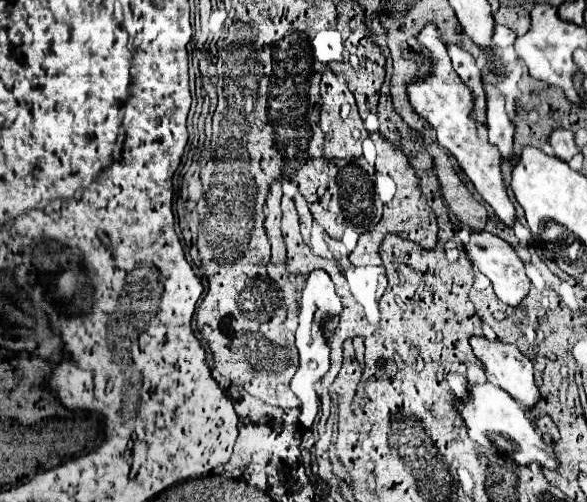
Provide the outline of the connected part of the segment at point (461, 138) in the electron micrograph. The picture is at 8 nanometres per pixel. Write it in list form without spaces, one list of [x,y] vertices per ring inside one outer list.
[[[427,23],[419,31],[417,41],[429,51],[431,73],[407,83],[407,101],[411,109],[417,113],[417,117],[425,119],[437,131],[439,145],[447,149],[451,157],[459,163],[459,167],[469,177],[469,181],[475,185],[483,201],[487,201],[495,209],[495,215],[499,217],[499,221],[511,227],[515,219],[515,207],[507,197],[507,189],[501,177],[501,169],[499,169],[501,155],[499,155],[499,149],[495,149],[495,145],[491,145],[487,139],[487,125],[471,117],[475,111],[475,97],[471,89],[461,81],[461,77],[451,67],[451,59],[447,57],[445,43],[441,41],[441,33],[435,23]]]

